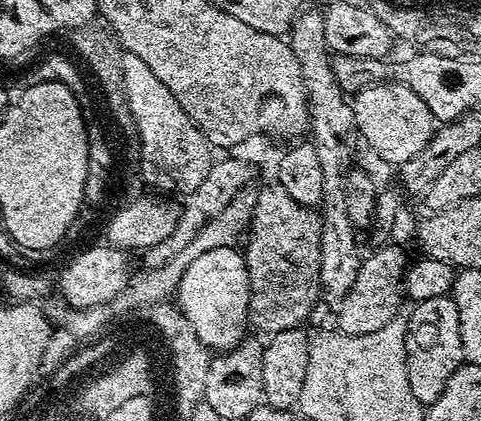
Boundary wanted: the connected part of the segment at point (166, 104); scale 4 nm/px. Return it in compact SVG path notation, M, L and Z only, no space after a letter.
M125 52L120 59L124 103L133 115L134 133L140 136L140 166L138 172L144 177L149 190L164 195L185 195L201 186L214 162L213 150L204 138L200 128L193 123L190 115L170 95L170 87L138 59L138 55Z

